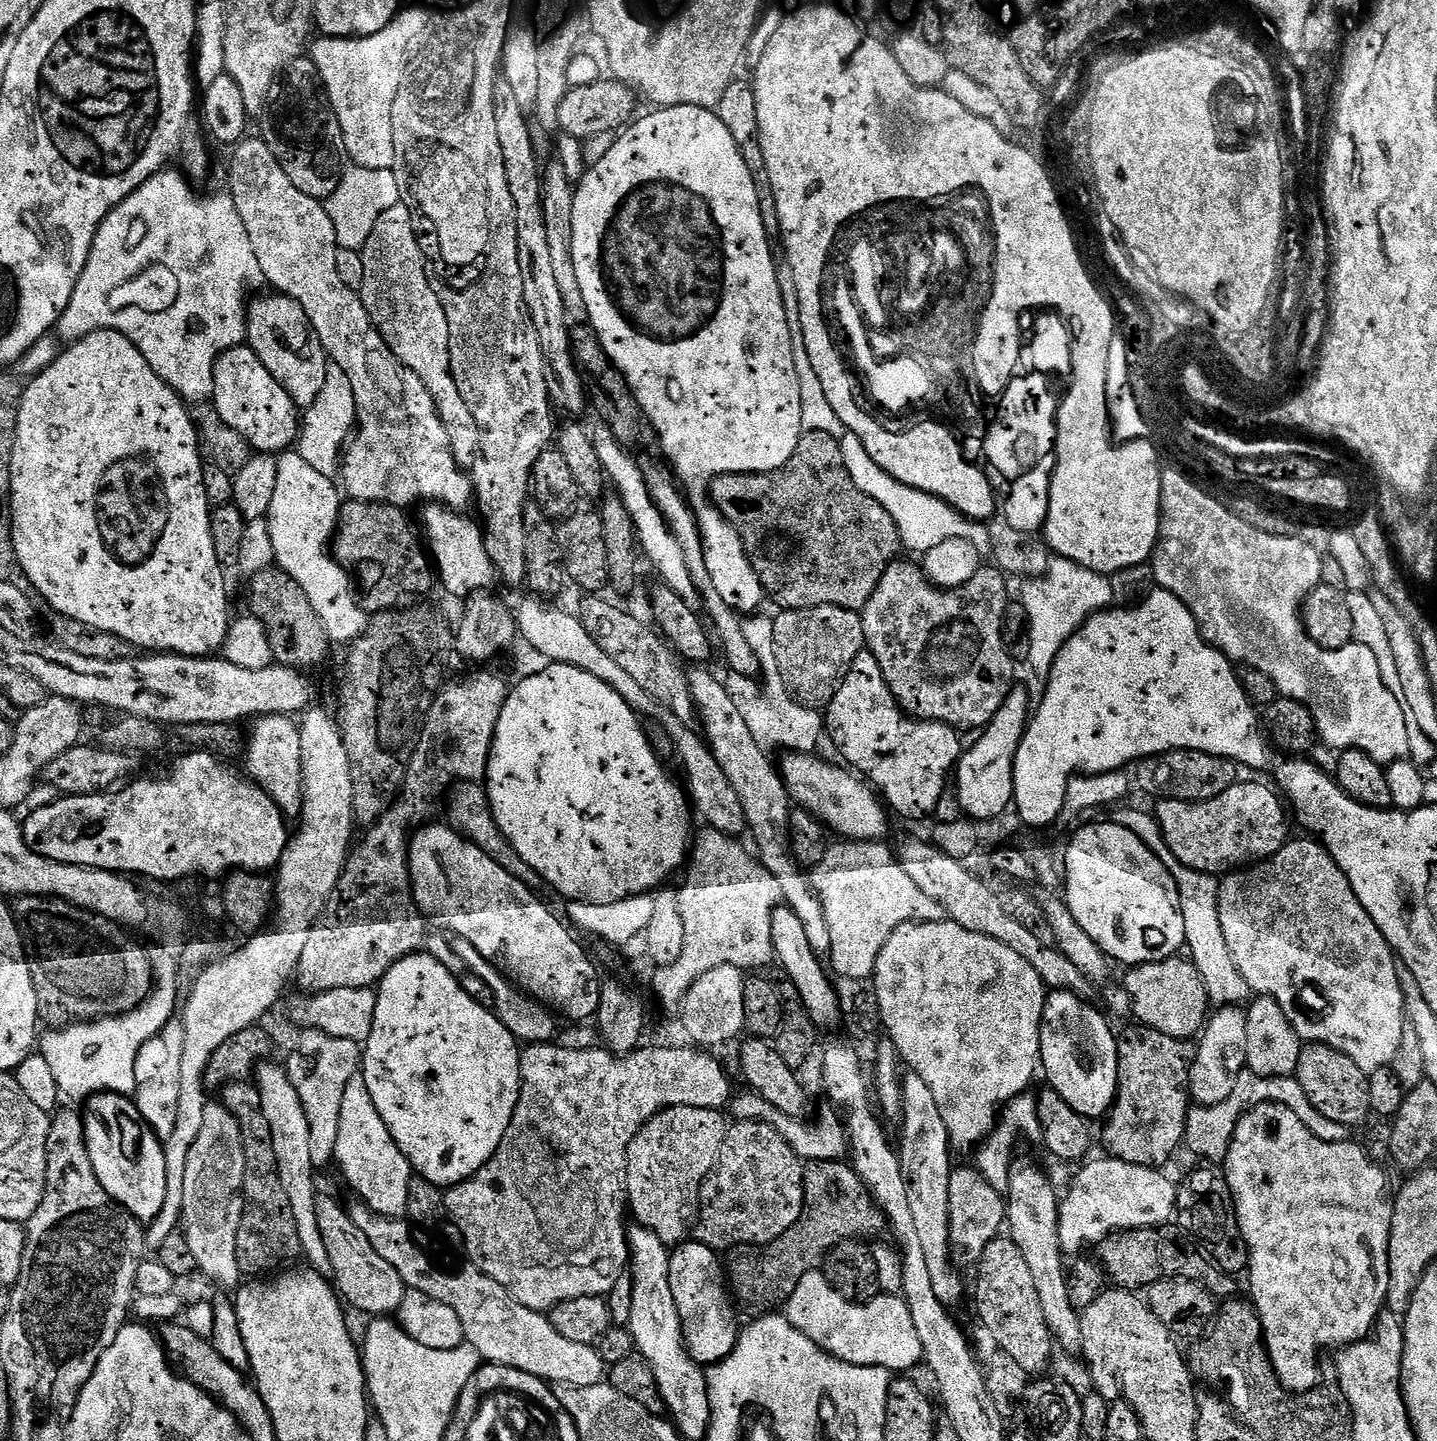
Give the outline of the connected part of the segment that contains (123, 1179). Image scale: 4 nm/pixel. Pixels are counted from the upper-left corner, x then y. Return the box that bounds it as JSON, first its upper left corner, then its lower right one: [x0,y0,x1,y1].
[83,1093,167,1224]

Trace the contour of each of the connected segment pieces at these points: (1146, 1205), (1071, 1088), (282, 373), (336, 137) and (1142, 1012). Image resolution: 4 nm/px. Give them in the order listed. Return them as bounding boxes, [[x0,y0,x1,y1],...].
[[1058,1158,1177,1253],[1040,994,1118,1118],[247,294,330,410],[267,58,346,198],[1124,958,1210,1042]]

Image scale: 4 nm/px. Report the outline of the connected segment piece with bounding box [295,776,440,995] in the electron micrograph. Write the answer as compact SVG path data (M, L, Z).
M432 776L432 780L416 780L407 786L404 796L394 805L394 811L385 817L381 826L377 832L372 833L372 836L363 836L362 840L366 846L362 850L353 849L353 852L347 857L345 862L343 873L339 878L336 886L336 894L331 894L329 900L324 908L323 913L315 922L313 928L309 932L308 941L306 947L300 958L299 968L296 972L295 981L301 987L300 990L307 995L316 995L320 993L326 993L326 991L332 991L340 988L350 989L362 989L375 987L379 980L388 973L390 966L397 964L402 957L410 956L416 951L423 949L423 942L426 938L426 926L428 927L427 919L425 918L420 908L416 905L415 896L412 892L411 876L409 874L408 864L408 848L398 848L396 842L398 842L398 836L400 836L400 830L406 828L410 832L412 830L408 826L408 820L416 820L416 816L420 816L420 808L434 808L437 803L436 799L439 799L440 794L438 793L438 785L436 776Z

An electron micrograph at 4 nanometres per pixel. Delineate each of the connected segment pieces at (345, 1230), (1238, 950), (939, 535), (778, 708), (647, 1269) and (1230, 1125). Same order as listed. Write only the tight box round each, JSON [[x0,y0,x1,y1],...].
[[315,1195,408,1318],[1219,839,1408,1074],[871,478,991,556],[742,614,826,753],[626,1226,694,1374],[1183,1072,1327,1164]]

